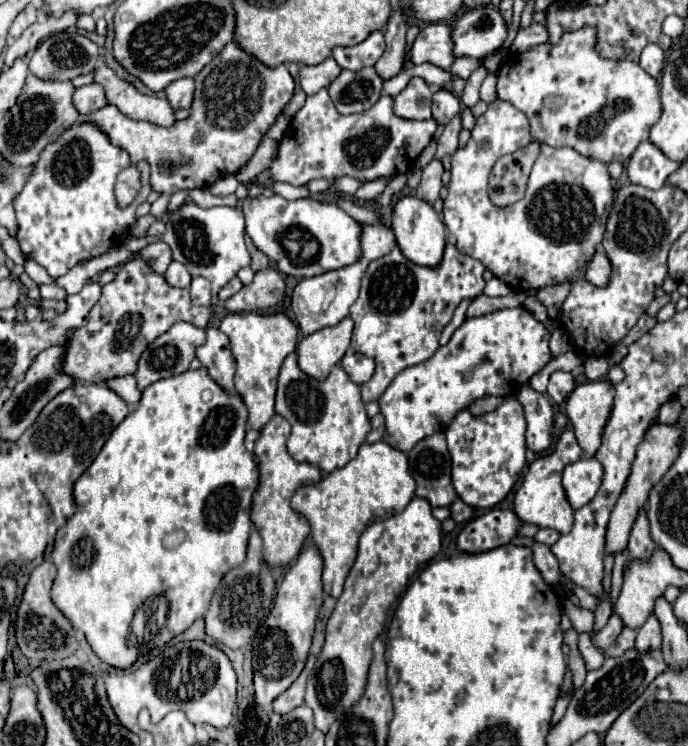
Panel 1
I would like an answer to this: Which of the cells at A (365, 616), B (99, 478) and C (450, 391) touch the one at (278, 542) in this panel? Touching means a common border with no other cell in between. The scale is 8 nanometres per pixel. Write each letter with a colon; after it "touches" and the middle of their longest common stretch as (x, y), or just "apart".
A: apart
B: touches (254, 490)
C: apart

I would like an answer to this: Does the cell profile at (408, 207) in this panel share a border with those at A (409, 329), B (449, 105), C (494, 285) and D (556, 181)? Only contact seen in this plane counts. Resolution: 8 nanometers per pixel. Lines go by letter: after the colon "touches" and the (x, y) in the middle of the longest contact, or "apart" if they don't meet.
A: touches (423, 265)
B: apart
C: apart
D: touches (444, 224)

